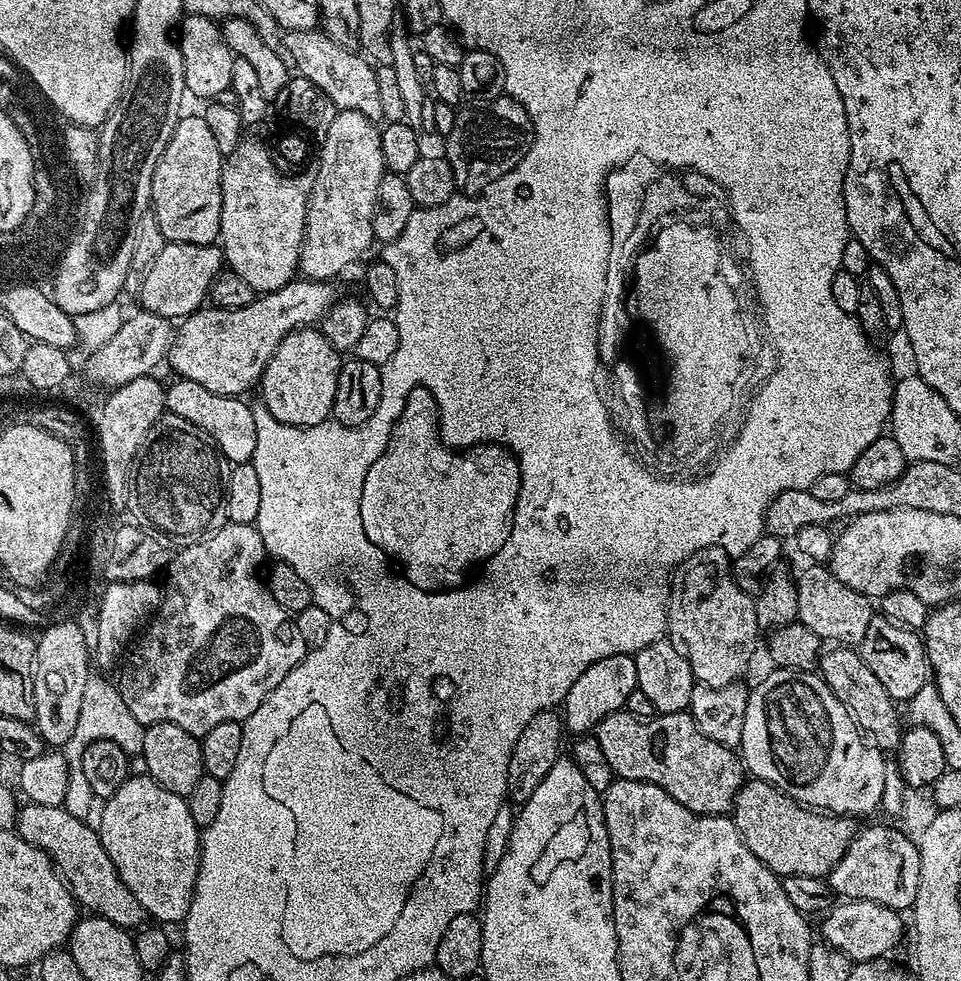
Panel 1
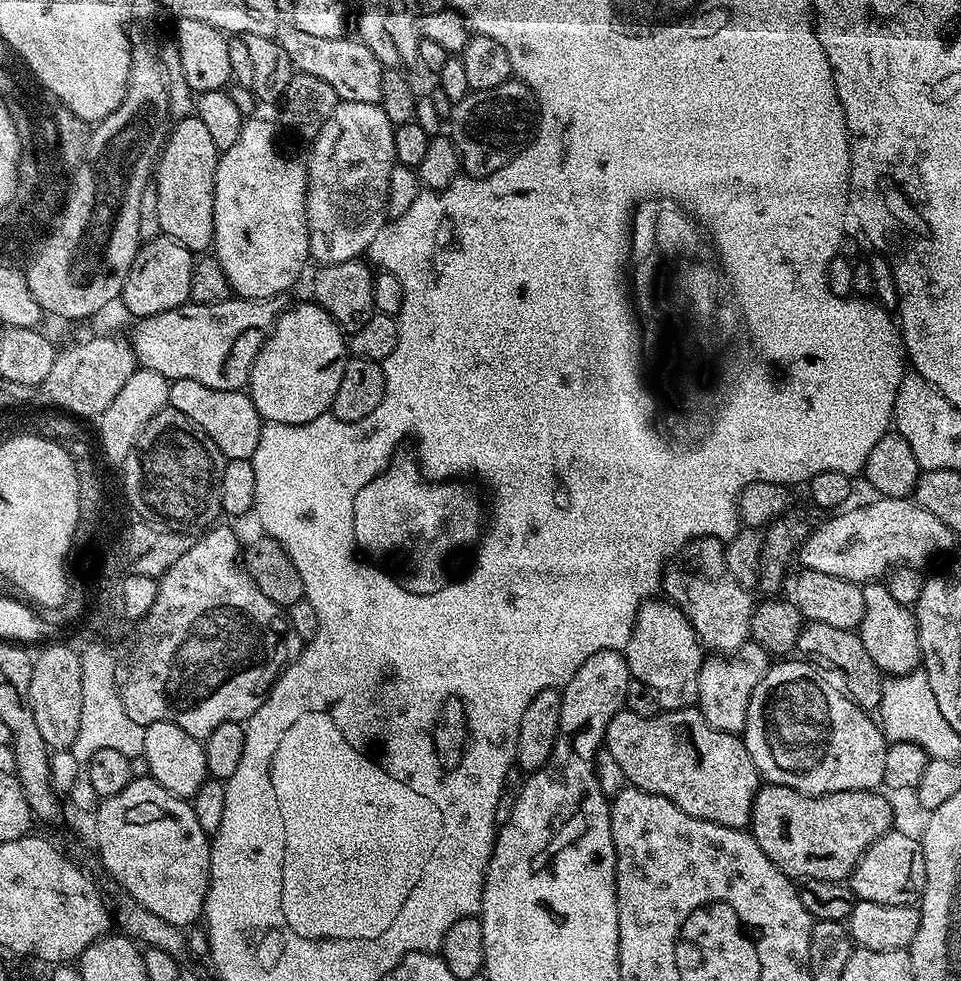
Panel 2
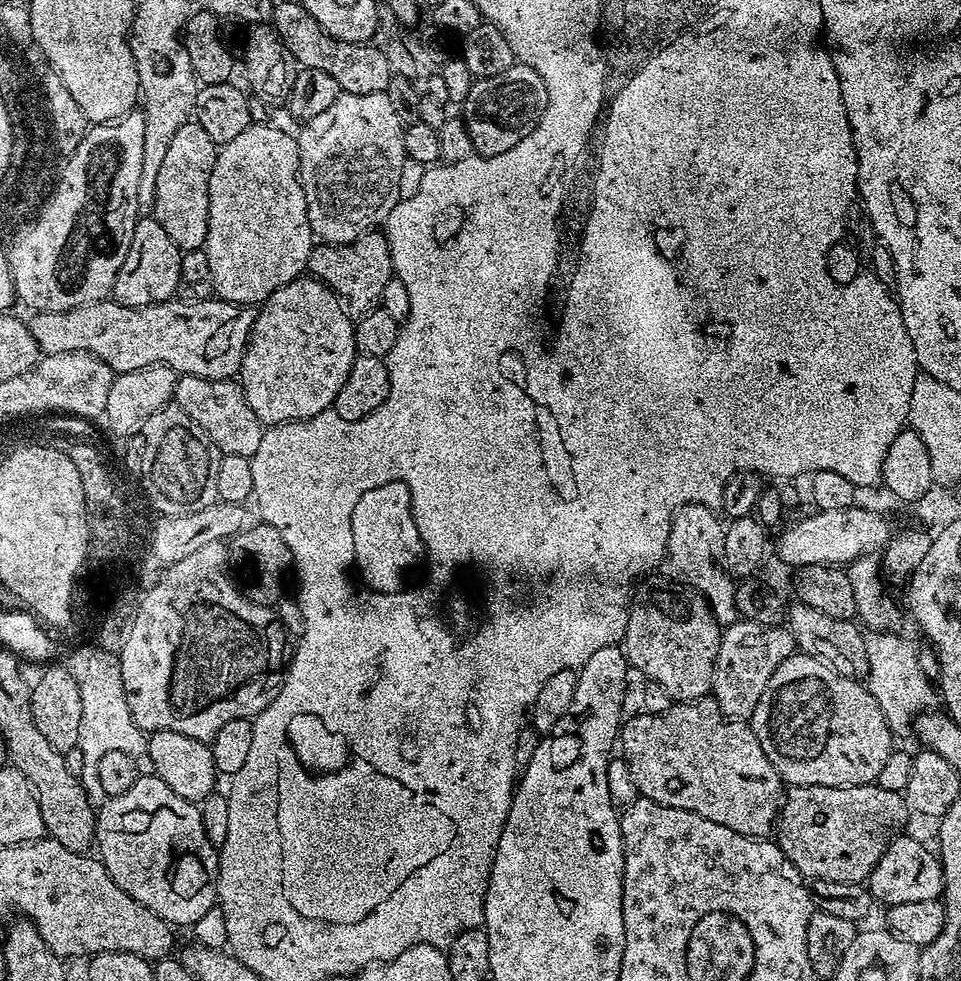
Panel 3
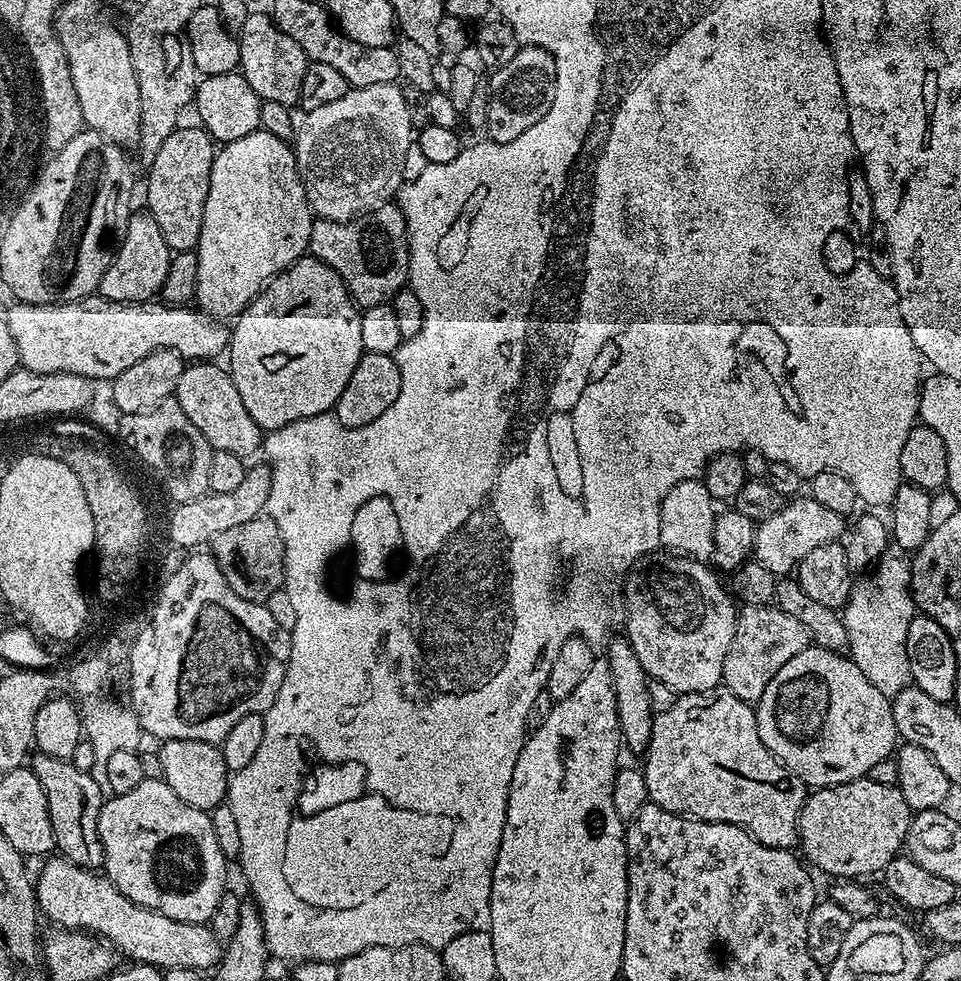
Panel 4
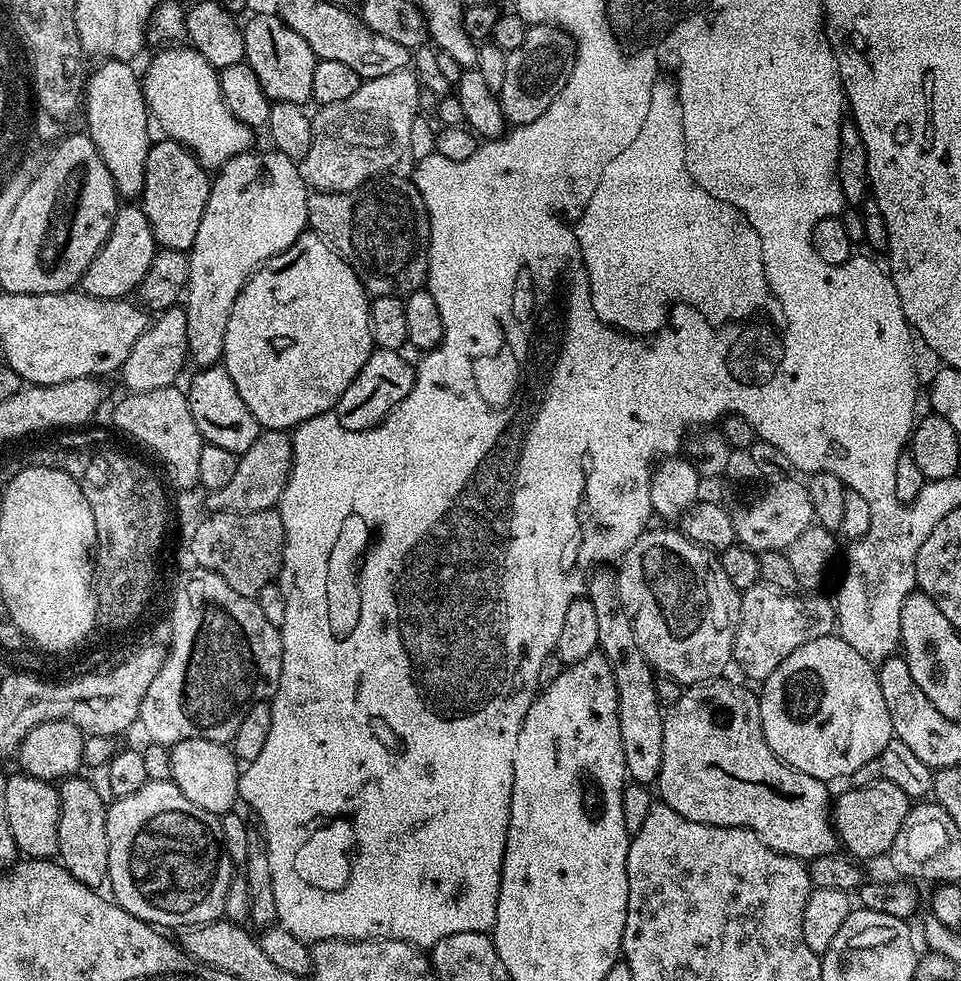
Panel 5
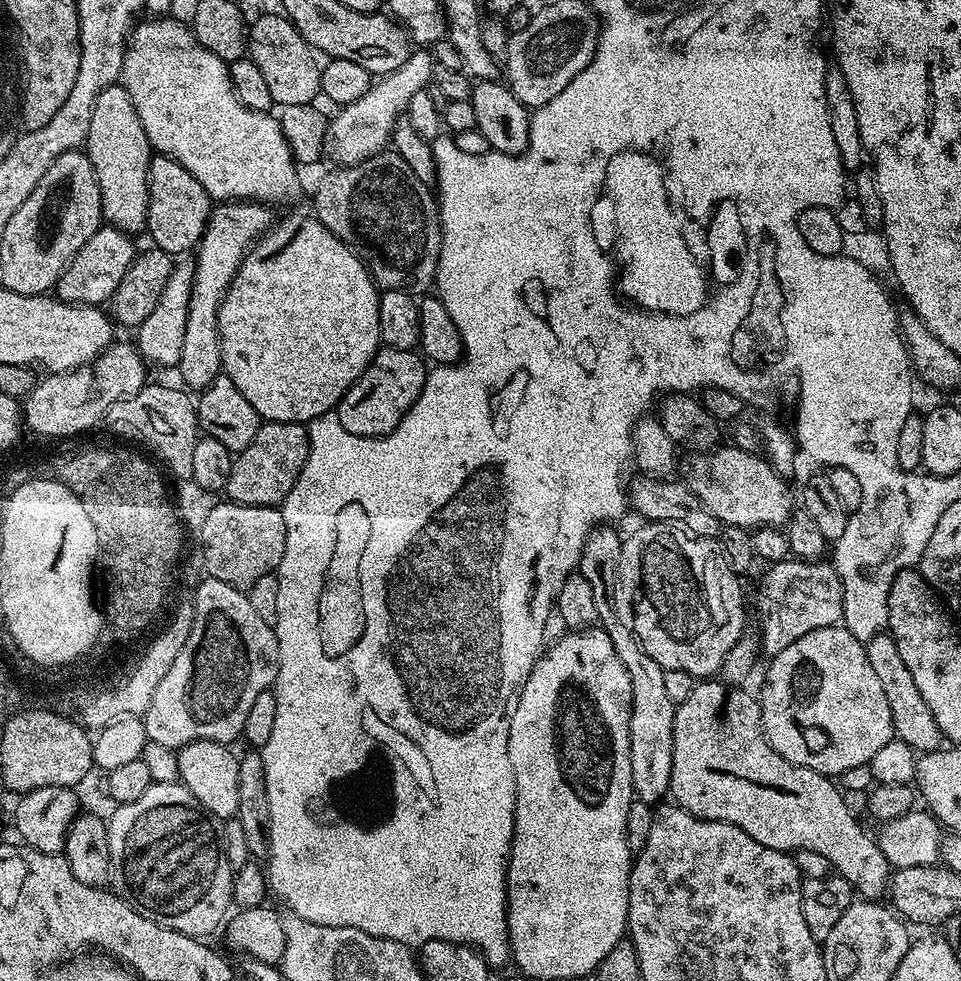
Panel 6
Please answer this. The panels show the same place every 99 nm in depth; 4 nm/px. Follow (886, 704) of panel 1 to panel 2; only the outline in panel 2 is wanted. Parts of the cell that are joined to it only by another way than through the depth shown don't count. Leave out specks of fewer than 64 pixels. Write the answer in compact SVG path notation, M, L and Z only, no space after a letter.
M826 622L805 623L796 639L796 652L808 663L816 665L828 677L828 681L845 696L849 696L858 707L865 710L879 709L885 677L874 658L870 658L866 646L862 646L859 631L838 630L838 626L826 626Z

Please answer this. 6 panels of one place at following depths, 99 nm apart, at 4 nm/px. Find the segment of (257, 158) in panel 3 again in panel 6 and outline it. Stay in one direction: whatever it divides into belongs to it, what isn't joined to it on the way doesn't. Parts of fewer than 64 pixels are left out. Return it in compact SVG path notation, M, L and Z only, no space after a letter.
M230 200L213 207L204 237L194 252L196 273L190 294L190 314L186 314L186 334L182 341L182 354L178 371L179 383L185 389L199 394L214 378L222 374L222 354L218 334L218 310L234 274L239 270L249 248L272 227L273 209L267 204L251 200Z

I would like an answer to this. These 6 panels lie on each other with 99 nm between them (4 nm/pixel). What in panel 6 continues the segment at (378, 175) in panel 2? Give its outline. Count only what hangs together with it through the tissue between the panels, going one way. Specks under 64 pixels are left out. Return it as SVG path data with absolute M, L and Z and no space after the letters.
M413 50L410 58L406 58L406 62L402 62L402 66L398 66L398 70L381 76L373 83L372 88L362 94L362 98L358 98L358 102L350 102L343 105L339 109L340 112L336 117L331 117L330 123L327 125L326 139L326 156L333 160L333 165L347 166L357 164L366 158L370 158L374 154L385 151L389 147L392 132L397 124L401 123L402 117L408 111L408 103L410 98L414 98L414 94L425 91L434 76L434 59L433 53L428 50Z

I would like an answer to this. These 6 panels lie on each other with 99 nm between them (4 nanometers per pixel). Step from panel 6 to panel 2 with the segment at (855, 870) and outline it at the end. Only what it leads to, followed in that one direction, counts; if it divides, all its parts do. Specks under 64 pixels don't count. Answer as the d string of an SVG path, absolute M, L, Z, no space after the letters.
M695 707L664 710L654 718L642 718L642 714L622 710L614 714L614 718L610 718L603 747L614 754L618 766L622 766L625 781L631 787L664 796L694 818L731 828L749 827L752 803L756 800L756 792L762 787L762 777L757 772L743 739L731 732L719 732L712 728Z

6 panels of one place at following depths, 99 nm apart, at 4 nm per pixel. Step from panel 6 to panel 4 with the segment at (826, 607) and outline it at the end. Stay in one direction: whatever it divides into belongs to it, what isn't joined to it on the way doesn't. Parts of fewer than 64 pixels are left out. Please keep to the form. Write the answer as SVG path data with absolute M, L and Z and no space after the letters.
M743 605L736 618L734 642L726 650L726 662L722 666L723 687L742 701L755 704L765 692L765 686L796 654L809 647L808 631L796 618L771 605Z

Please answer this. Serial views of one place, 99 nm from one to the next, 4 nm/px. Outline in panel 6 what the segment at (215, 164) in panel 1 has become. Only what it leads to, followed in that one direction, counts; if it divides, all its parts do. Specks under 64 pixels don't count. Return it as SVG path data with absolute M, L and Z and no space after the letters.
M153 155L148 167L148 226L147 235L152 235L151 243L174 258L191 253L204 237L214 202L206 194L202 182L169 156Z

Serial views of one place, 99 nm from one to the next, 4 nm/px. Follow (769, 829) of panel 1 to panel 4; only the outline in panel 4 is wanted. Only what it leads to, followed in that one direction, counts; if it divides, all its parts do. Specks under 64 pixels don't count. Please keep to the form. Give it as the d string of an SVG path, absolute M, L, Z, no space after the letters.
M865 778L851 780L845 784L832 784L828 788L818 788L809 791L800 811L796 823L798 848L803 859L817 873L820 871L828 876L836 876L832 878L864 878L860 876L872 876L875 872L877 875L883 873L884 868L895 856L901 855L913 815L912 808L906 806L906 798L902 798L895 784L883 784Z

